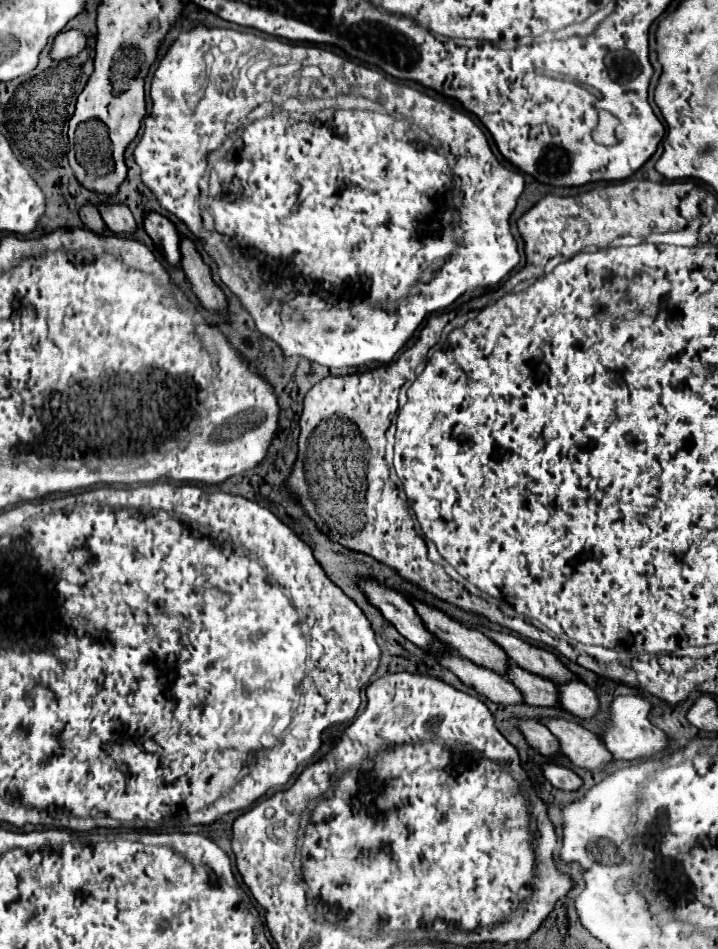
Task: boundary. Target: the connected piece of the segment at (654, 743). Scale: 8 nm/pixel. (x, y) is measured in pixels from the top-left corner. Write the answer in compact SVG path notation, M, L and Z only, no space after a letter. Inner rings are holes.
M618 696L610 704L610 714L606 720L606 732L604 732L604 744L612 752L616 760L638 760L638 758L650 758L662 750L668 748L668 736L650 724L648 720L650 704L642 696Z

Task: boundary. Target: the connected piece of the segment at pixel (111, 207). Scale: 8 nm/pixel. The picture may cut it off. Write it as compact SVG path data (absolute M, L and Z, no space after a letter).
M100 204L98 206L104 224L114 234L130 234L136 230L134 216L126 204Z

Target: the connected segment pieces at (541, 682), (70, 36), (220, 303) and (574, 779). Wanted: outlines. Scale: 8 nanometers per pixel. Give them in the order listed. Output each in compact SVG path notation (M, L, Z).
M516 664L508 666L508 680L516 684L516 688L520 688L526 704L542 706L542 708L560 706L558 690L550 680L544 680L542 676L532 676L532 672L524 672Z
M68 30L68 32L60 32L54 38L52 50L50 50L50 58L52 60L66 60L66 58L74 58L78 56L82 50L86 48L86 36L80 30Z
M180 236L180 254L182 254L182 268L186 272L186 278L192 284L192 292L198 296L202 306L206 310L226 312L226 298L220 286L212 280L210 266L202 260L200 252L196 250L194 242L186 236Z
M550 762L550 764L542 766L542 770L544 770L546 780L550 780L550 784L552 784L554 788L558 788L558 790L574 792L574 790L578 790L578 788L582 786L580 776L576 776L572 770L568 770L568 768L564 768L564 766L558 766L558 764Z

